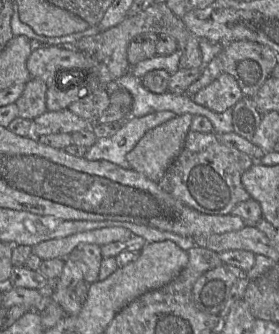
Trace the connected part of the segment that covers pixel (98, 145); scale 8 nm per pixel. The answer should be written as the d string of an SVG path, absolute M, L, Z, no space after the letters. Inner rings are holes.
M157 111L141 117L129 115L116 134L108 138L98 138L96 143L88 148L84 157L88 160L109 161L122 168L131 169L126 155L149 130L176 116L172 111Z

